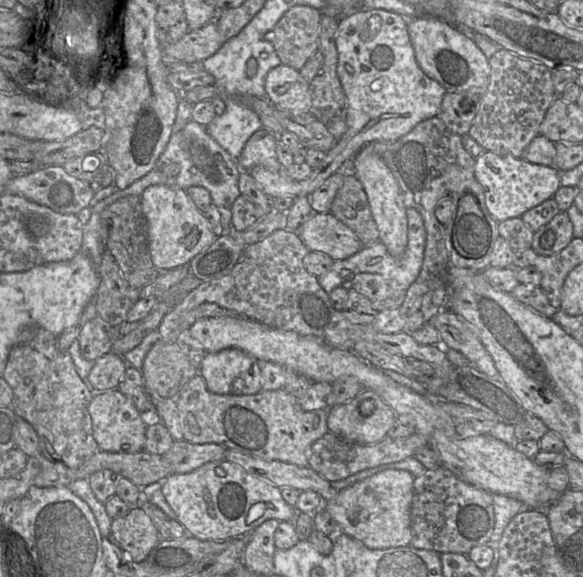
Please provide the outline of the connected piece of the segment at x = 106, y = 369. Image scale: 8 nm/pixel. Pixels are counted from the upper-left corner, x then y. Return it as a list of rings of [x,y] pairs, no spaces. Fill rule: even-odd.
[[[110,351],[93,363],[88,380],[96,392],[116,389],[127,367],[122,356]]]

